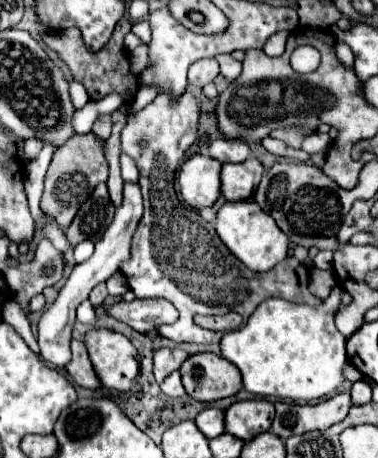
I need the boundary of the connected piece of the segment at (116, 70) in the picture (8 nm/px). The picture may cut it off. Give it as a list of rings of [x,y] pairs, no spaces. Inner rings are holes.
[[[120,19],[114,33],[112,33],[112,37],[110,37],[110,41],[100,51],[90,51],[84,45],[84,39],[80,37],[80,33],[68,33],[68,37],[46,37],[46,45],[60,53],[60,57],[70,67],[72,77],[86,87],[92,101],[98,101],[98,99],[106,97],[108,93],[112,93],[112,91],[122,93],[124,99],[126,99],[126,89],[136,89],[136,85],[138,85],[136,77],[130,75],[128,51],[124,49],[124,35],[130,33],[130,27],[132,25],[126,19]]]

